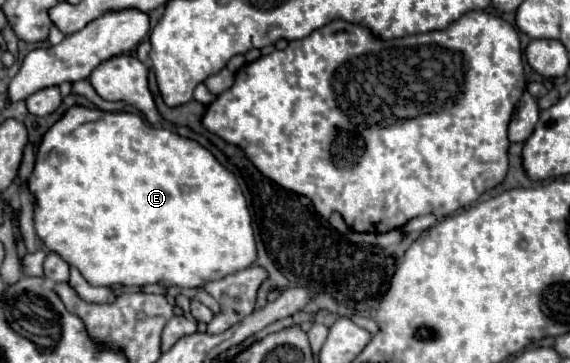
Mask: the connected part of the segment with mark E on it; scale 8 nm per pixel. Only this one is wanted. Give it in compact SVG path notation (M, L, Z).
M72 107L66 115L42 137L42 143L36 153L34 173L28 177L28 187L36 195L36 213L34 213L34 227L38 237L42 239L44 247L58 253L66 263L80 269L82 277L90 285L124 285L124 287L144 287L150 283L158 283L162 287L202 287L210 281L222 279L236 271L242 271L256 261L256 239L252 229L252 215L248 211L246 197L236 181L236 175L228 171L206 147L196 143L194 139L180 137L168 129L156 129L148 125L140 115L134 113L110 113L100 109L86 109L86 107Z

